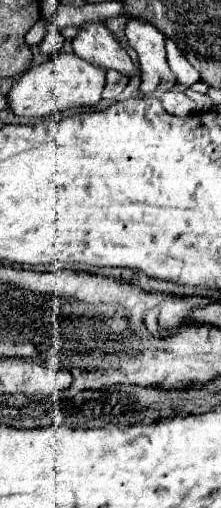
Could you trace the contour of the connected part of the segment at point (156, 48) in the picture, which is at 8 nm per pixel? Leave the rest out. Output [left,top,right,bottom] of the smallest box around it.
[126,19,176,93]

